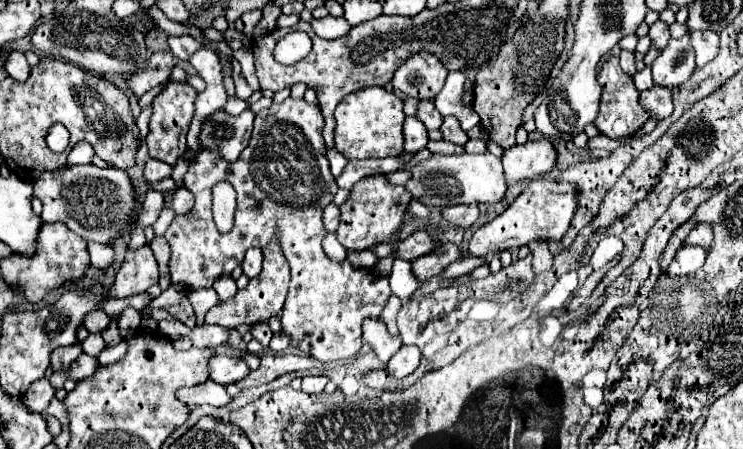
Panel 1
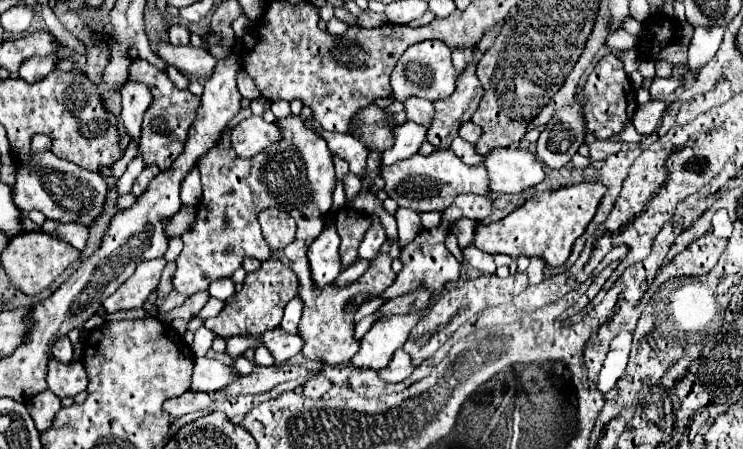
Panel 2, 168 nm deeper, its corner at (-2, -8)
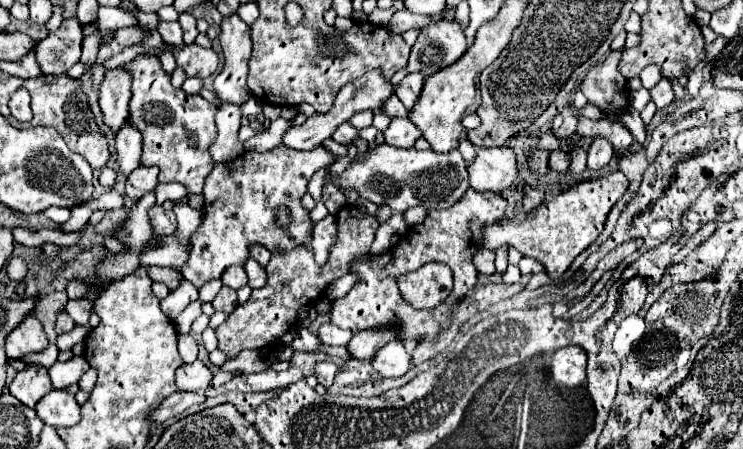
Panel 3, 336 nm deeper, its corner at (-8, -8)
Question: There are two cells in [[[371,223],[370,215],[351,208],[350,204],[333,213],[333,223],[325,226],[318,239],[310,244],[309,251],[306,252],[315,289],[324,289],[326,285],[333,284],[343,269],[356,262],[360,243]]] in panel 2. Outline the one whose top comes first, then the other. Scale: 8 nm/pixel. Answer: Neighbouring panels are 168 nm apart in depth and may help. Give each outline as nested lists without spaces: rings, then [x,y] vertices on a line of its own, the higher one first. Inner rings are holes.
[[[350,204],[333,213],[333,224],[340,236],[339,258],[342,269],[349,268],[358,259],[358,250],[365,232],[371,226],[372,218]]]
[[[331,223],[325,226],[306,252],[310,274],[317,290],[333,284],[343,271],[339,258],[340,241],[336,225]]]

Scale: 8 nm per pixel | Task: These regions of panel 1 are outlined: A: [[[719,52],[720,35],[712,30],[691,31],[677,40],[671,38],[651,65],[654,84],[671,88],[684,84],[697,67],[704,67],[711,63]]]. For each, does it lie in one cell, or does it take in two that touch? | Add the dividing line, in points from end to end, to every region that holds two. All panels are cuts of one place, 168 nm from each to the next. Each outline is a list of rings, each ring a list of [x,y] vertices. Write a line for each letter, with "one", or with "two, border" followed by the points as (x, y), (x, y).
A: two, border (690, 32), (690, 41), (692, 50), (695, 53), (695, 64), (697, 66)

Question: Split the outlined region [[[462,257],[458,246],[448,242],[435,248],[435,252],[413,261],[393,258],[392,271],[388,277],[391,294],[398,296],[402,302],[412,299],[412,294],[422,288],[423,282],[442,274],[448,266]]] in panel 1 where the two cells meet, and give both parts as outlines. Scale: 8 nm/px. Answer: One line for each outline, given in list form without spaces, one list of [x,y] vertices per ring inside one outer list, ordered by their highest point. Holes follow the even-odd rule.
[[[450,242],[442,244],[440,248],[435,248],[435,252],[411,261],[413,276],[416,276],[420,283],[428,282],[462,257],[456,244]]]
[[[393,258],[393,266],[388,277],[391,294],[403,302],[412,299],[412,294],[422,288],[422,283],[413,276],[411,261]]]

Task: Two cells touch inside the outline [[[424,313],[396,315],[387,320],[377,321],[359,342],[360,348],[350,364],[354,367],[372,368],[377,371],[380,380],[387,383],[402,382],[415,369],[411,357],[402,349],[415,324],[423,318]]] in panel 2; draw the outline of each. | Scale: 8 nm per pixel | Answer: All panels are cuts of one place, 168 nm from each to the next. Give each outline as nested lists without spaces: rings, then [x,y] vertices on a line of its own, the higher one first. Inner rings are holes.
[[[424,313],[396,315],[387,320],[377,321],[359,342],[360,348],[350,364],[354,367],[372,368],[378,371],[388,366],[398,348],[402,348],[415,324]]]
[[[398,348],[392,356],[388,366],[377,371],[380,380],[387,383],[402,382],[415,369],[411,357],[402,348]]]

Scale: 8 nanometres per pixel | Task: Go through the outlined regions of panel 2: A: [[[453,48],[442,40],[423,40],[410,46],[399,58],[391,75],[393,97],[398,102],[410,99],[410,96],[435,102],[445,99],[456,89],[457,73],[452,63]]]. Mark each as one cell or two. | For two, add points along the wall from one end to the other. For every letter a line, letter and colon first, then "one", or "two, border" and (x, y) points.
A: one

